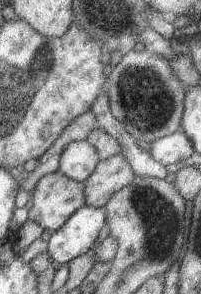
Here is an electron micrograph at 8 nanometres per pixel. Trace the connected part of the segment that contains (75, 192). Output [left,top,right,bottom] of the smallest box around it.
[27,170,85,231]

